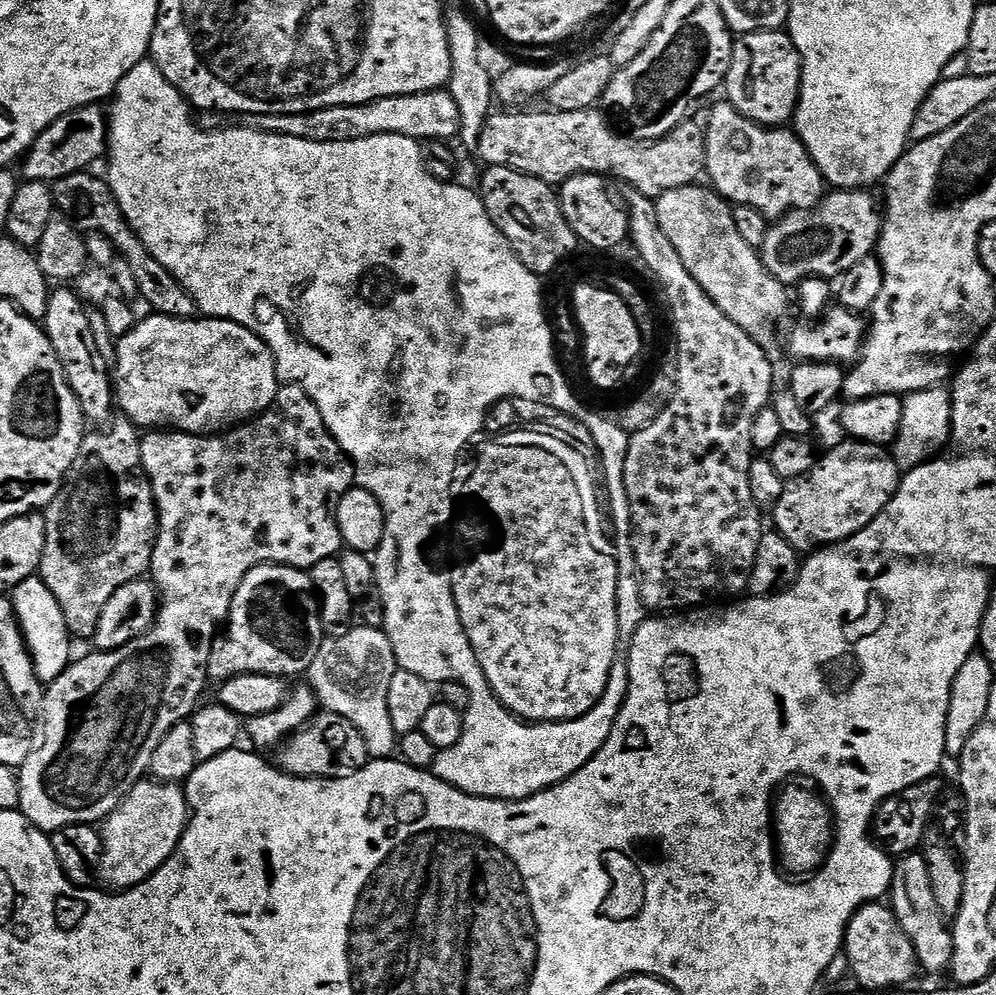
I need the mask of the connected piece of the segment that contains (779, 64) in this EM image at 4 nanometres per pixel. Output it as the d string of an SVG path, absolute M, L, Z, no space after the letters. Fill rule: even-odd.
M787 31L743 33L732 45L728 76L722 85L723 91L728 91L727 103L755 124L766 128L787 125L787 120L789 123L795 117L796 107L800 104L803 65Z

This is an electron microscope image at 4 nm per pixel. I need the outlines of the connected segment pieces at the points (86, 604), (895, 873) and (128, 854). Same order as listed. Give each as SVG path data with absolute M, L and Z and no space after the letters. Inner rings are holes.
M127 418L113 419L103 430L89 431L68 471L68 479L43 513L46 546L38 575L52 593L60 597L68 629L79 639L81 636L91 641L96 635L93 617L119 588L141 579L152 566L158 513L142 466L141 439L136 425ZM88 496L96 508L112 500L104 521L91 524L84 517L88 512ZM60 512L64 512L64 517L60 517Z
M913 854L895 861L892 870L892 887L890 889L890 907L898 918L906 938L914 946L916 963L932 976L940 976L949 971L954 958L954 938L949 921L938 910L934 899L934 889L930 887L930 870L926 870L923 855Z
M145 778L135 784L128 797L102 821L103 852L99 875L101 877L104 875L105 882L113 884L113 889L116 890L135 888L137 884L150 879L180 846L180 839L184 837L189 815L188 797L184 795L181 785L162 784L159 780L151 778Z

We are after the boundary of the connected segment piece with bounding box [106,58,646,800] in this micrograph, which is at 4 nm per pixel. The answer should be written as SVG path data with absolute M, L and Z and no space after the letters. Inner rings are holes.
M146 58L122 82L118 82L114 95L111 97L110 105L106 115L108 118L108 147L106 149L106 161L108 160L108 173L106 179L112 187L114 198L118 198L118 206L122 206L122 214L130 222L130 226L146 242L150 254L182 282L182 286L194 298L197 309L205 317L214 320L233 320L242 326L246 326L254 334L263 338L268 348L274 354L276 373L281 385L300 384L306 394L318 406L318 414L322 414L322 422L326 422L326 430L338 442L340 449L348 455L352 466L356 470L355 483L365 488L384 508L386 518L386 530L379 548L374 553L376 565L375 591L380 593L384 609L386 610L386 622L383 629L372 628L365 624L353 627L350 634L342 638L326 638L319 647L318 654L314 656L314 662L308 671L309 685L315 690L319 705L325 710L346 718L360 734L367 744L367 752L371 759L389 759L396 750L398 740L393 722L390 721L389 707L387 705L387 691L390 690L391 679L396 671L418 674L418 678L427 680L433 685L439 686L445 680L453 680L466 686L469 691L469 706L464 713L464 733L458 742L449 748L441 748L437 751L436 761L430 769L433 776L442 782L462 790L468 796L481 796L487 800L524 800L547 788L560 784L568 776L573 776L579 768L586 766L594 754L598 754L600 747L610 738L610 730L618 718L620 708L628 693L628 659L630 658L630 646L632 635L642 626L646 619L646 609L642 602L640 593L640 574L636 570L636 559L632 549L631 539L624 538L621 544L615 545L616 560L618 561L618 590L616 591L616 609L618 610L618 646L614 654L614 666L610 670L610 678L602 698L588 711L585 716L579 716L577 720L558 720L555 722L525 722L518 716L513 716L503 702L492 693L492 687L488 684L486 674L470 646L470 638L466 638L464 627L458 614L458 606L454 602L452 593L452 577L440 565L436 557L436 535L440 528L453 523L454 510L452 514L452 475L456 472L456 462L460 451L479 434L484 428L484 419L488 411L495 406L499 400L516 400L512 402L523 402L524 404L544 404L547 408L557 408L565 416L574 418L580 427L590 433L592 441L596 443L596 451L600 454L600 466L604 470L603 483L616 494L624 490L624 467L626 466L626 454L628 453L629 433L623 432L620 427L607 415L599 416L591 412L578 397L572 393L566 377L560 373L560 364L556 361L556 352L552 349L552 328L548 325L548 316L544 313L544 296L540 293L541 277L530 271L526 265L516 257L516 251L510 246L510 242L494 226L490 214L485 210L479 195L468 188L463 188L457 182L449 182L434 178L428 172L426 163L426 152L422 149L421 141L414 138L406 138L402 134L378 134L370 138L358 138L350 142L310 142L302 138L292 138L282 134L270 134L257 128L241 126L241 128L216 128L213 132L203 132L198 125L192 121L194 109L184 95L171 84L158 70L158 66L151 59ZM368 158L372 166L370 178L362 178L362 160ZM376 176L378 184L388 182L388 194L392 196L392 184L394 184L394 198L386 198L390 206L394 206L394 216L380 216L384 212L384 198L378 198L380 192L376 192Z

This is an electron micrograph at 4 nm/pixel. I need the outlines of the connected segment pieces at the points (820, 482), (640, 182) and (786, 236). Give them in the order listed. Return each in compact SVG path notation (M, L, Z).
M847 442L832 448L821 455L816 464L806 474L796 480L789 480L784 485L782 498L778 498L776 507L771 509L770 516L776 519L775 531L790 542L801 553L808 554L834 544L840 544L849 536L858 534L872 521L900 488L902 470L896 465L895 455L887 447L878 444Z
M587 108L573 112L524 112L528 110L496 110L489 116L486 126L482 128L478 146L475 150L483 162L490 168L509 168L518 170L527 176L538 178L542 182L559 186L566 178L583 172L599 172L609 177L617 176L629 188L638 190L642 194L653 198L666 194L675 188L685 188L697 183L705 175L708 163L706 162L706 128L695 118L681 122L670 134L660 140L645 142L633 140L621 134L610 123L603 111Z
M832 190L815 208L790 212L767 229L759 248L760 260L775 280L797 286L803 280L820 277L826 281L843 277L850 266L873 255L880 241L882 212L868 190Z

